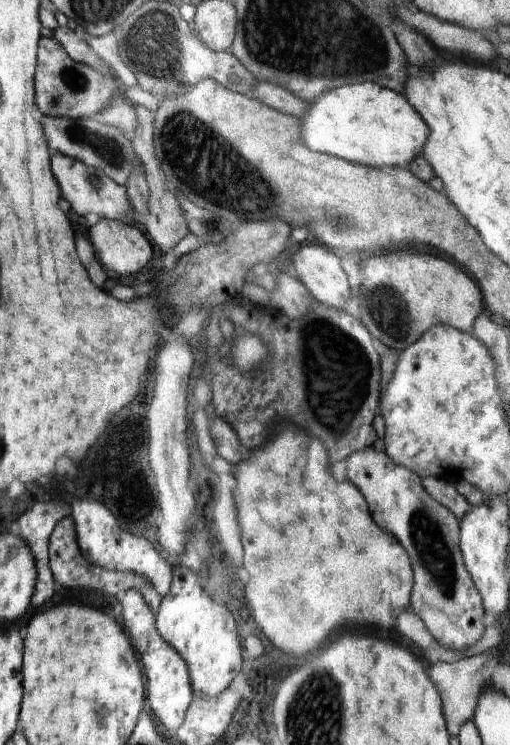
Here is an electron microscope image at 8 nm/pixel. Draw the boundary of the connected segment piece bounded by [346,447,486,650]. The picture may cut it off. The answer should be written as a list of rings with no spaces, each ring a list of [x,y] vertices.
[[[373,447],[352,453],[347,459],[347,478],[362,493],[374,522],[390,532],[406,551],[413,570],[413,589],[410,608],[424,621],[434,640],[443,647],[462,650],[476,644],[486,627],[484,626],[483,600],[466,570],[460,548],[459,520],[454,513],[443,507],[428,494],[420,476],[405,466],[396,464],[386,453],[376,451]]]

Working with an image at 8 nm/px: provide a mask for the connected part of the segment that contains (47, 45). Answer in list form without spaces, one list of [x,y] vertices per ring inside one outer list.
[[[42,37],[42,54],[37,54],[38,61],[38,108],[43,115],[69,118],[69,119],[81,119],[89,118],[98,114],[98,112],[104,112],[105,108],[111,103],[111,98],[120,92],[120,89],[113,88],[111,82],[115,79],[98,72],[90,65],[76,62],[72,60],[63,46],[54,37]]]

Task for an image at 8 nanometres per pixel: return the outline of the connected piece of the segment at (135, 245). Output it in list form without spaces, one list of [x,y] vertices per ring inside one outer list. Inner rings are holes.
[[[100,219],[89,229],[95,256],[105,270],[118,274],[136,274],[152,258],[152,245],[139,223],[129,223],[118,219]]]

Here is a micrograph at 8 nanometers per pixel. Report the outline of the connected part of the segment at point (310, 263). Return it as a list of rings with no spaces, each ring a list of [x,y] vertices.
[[[308,244],[294,254],[293,265],[312,298],[323,305],[345,310],[351,288],[340,266],[340,256],[322,244]]]

